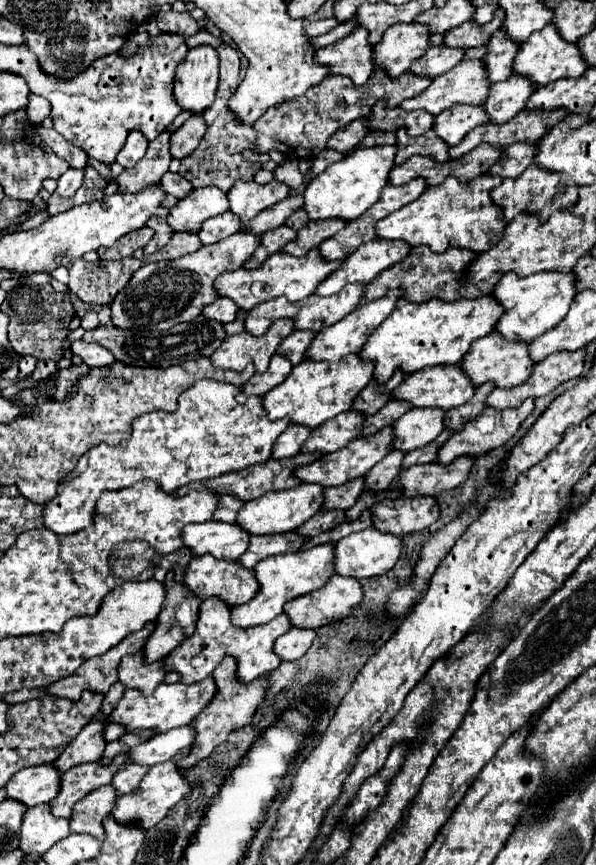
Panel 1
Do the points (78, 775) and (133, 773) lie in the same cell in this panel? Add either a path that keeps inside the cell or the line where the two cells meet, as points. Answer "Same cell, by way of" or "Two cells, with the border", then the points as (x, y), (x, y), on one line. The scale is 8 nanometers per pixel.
Two cells, with the border (111, 785), (115, 772), (117, 772), (119, 768), (122, 768), (122, 765), (125, 765), (129, 762)

